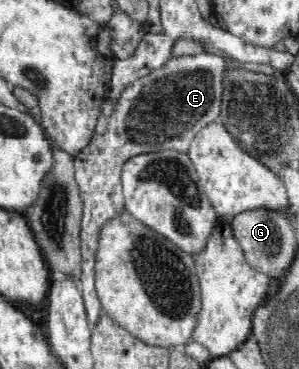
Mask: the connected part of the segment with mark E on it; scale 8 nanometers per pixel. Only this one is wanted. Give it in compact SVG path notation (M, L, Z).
M203 52L194 56L178 56L164 63L159 69L149 72L135 79L129 87L125 87L119 95L119 105L114 107L113 115L109 117L107 133L93 133L90 141L81 149L79 155L74 156L74 178L78 185L83 213L80 227L80 251L81 271L79 272L78 289L82 295L87 317L91 327L97 323L97 317L103 312L101 302L95 291L95 255L98 253L97 233L101 231L101 225L118 212L126 211L121 183L121 167L129 155L137 155L137 151L161 151L161 147L173 147L175 151L189 151L189 143L193 141L193 135L201 131L207 123L218 120L221 111L221 99L224 91L224 73L228 70L229 61L221 55L207 54Z

